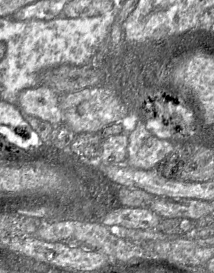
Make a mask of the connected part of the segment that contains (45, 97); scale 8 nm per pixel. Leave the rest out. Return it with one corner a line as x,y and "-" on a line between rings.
37,85
19,93
17,106
26,116
40,118
52,125
63,124
59,97
59,94
46,85

